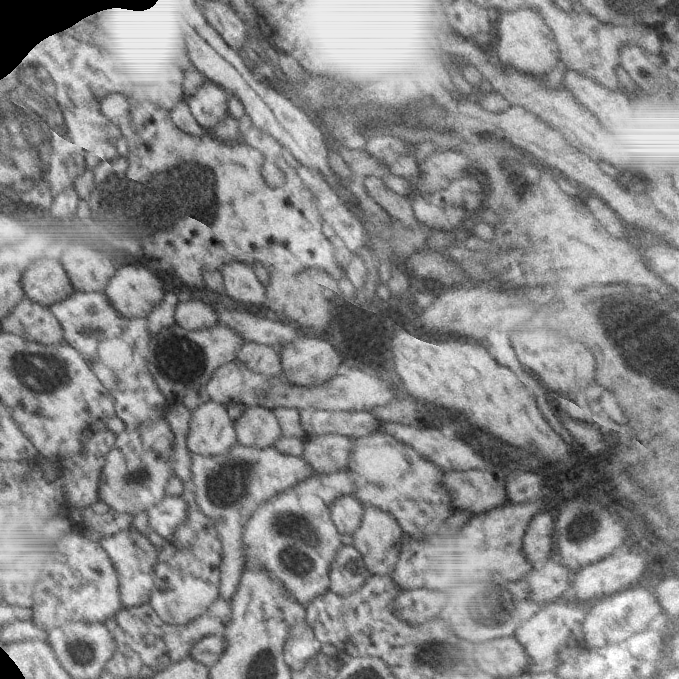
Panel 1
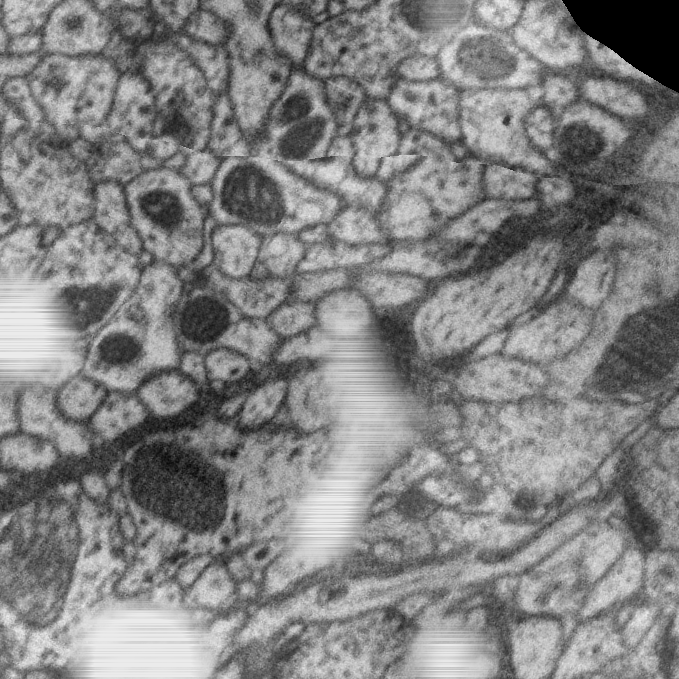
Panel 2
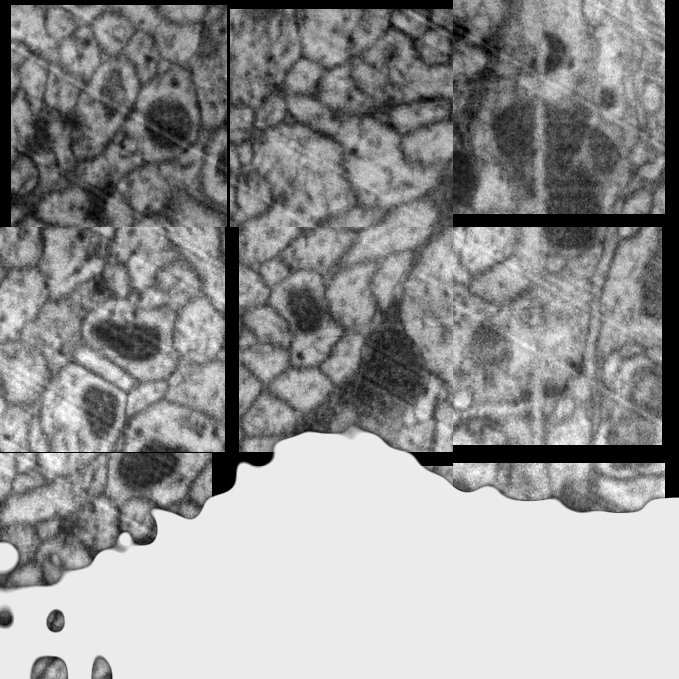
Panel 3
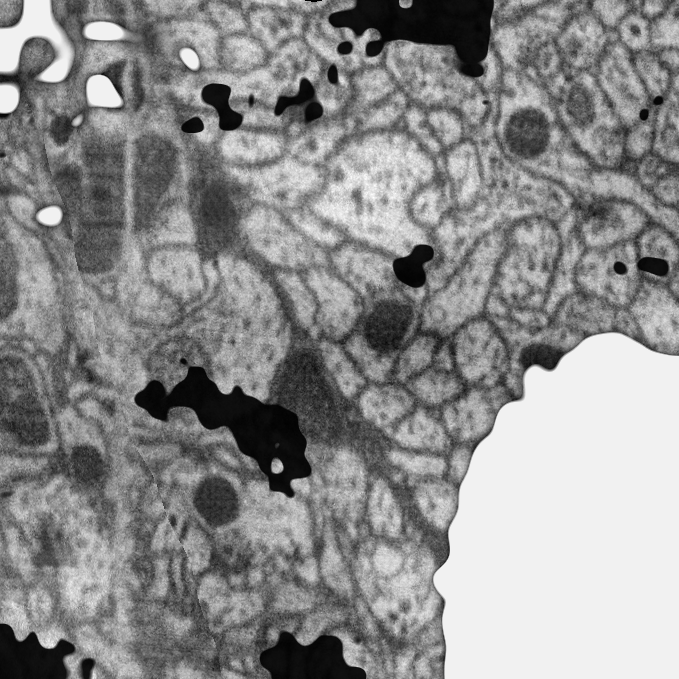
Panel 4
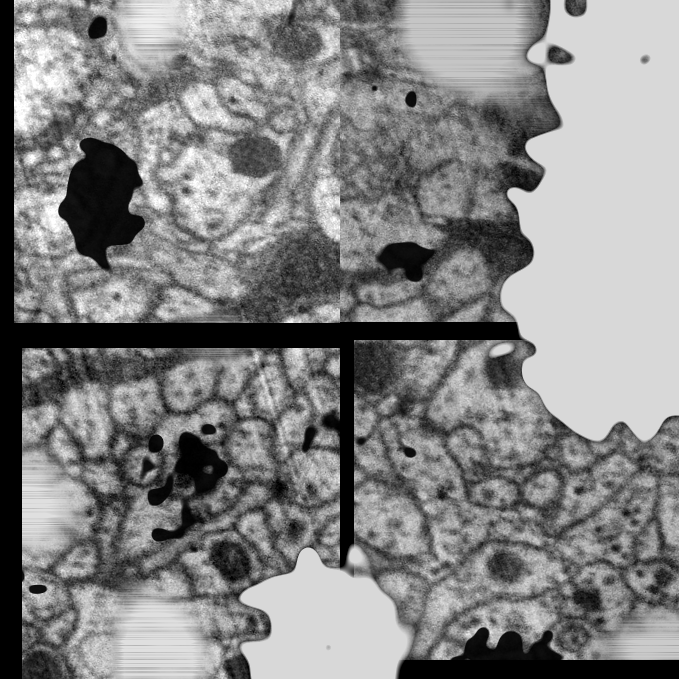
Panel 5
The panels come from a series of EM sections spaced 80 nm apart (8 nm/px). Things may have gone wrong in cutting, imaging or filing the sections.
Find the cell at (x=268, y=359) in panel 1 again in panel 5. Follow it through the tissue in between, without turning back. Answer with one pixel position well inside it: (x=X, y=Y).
(x=367, y=362)

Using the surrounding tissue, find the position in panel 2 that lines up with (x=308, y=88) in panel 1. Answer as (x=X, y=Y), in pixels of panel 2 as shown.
(x=317, y=601)

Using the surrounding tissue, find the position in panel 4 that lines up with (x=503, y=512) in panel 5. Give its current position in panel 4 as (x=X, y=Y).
(x=476, y=151)

